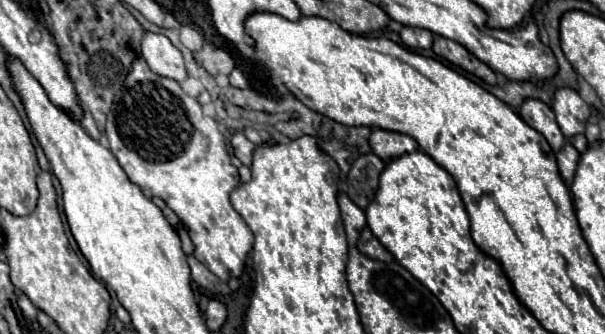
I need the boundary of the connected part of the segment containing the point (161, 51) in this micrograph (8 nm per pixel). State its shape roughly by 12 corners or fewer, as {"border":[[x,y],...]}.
{"border":[[144,32],[142,58],[158,76],[186,78],[180,50]]}

